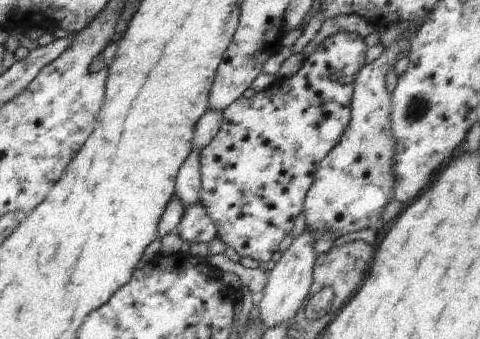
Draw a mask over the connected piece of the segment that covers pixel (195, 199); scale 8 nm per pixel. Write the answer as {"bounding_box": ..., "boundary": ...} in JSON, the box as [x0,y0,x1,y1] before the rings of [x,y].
{"bounding_box":[176,149,202,208],"boundary":[[[195,149],[184,162],[176,180],[176,195],[181,199],[184,208],[199,204],[202,187],[202,151]]]}

